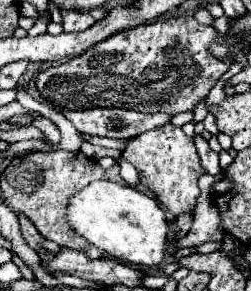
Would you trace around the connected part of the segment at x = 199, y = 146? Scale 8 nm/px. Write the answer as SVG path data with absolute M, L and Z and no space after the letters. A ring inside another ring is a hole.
M196 136L196 150L198 150L198 156L200 156L200 166L206 174L210 176L218 176L222 170L218 166L218 154L210 150L208 142L202 138L202 136Z

